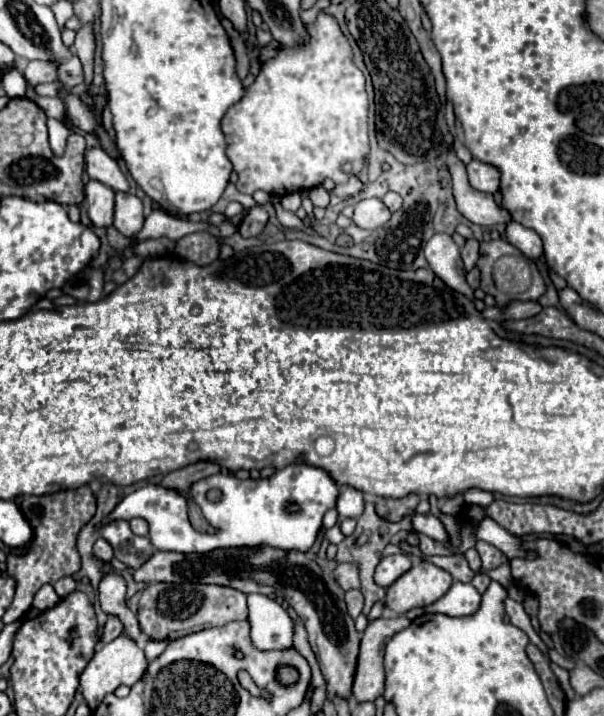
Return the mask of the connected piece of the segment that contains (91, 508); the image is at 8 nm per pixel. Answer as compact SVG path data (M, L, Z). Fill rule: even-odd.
M87 484L75 490L59 490L45 496L23 496L21 512L33 528L33 540L23 554L7 554L7 572L17 580L17 592L3 616L5 624L23 618L23 614L31 608L35 592L43 584L55 584L59 578L73 576L81 570L77 534L95 516L95 506L97 500Z

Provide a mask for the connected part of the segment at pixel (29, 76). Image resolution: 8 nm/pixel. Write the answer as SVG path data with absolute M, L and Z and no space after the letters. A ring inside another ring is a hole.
M41 60L27 62L27 66L23 70L23 76L27 80L27 98L35 100L37 98L35 88L39 84L53 82L55 80L55 70L57 70L57 64L49 64L49 62L41 62Z

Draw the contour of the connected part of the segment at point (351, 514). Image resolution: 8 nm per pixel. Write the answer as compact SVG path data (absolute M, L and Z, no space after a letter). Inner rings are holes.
M343 486L337 498L339 518L359 518L363 512L363 494L353 486Z

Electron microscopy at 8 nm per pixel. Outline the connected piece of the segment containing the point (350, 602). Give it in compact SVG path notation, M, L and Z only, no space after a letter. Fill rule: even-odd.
M349 590L345 594L345 602L347 602L347 610L351 614L351 618L357 618L363 610L363 594L361 590Z

